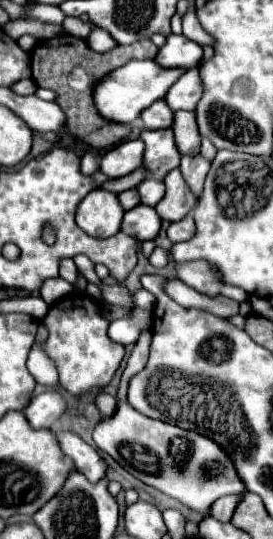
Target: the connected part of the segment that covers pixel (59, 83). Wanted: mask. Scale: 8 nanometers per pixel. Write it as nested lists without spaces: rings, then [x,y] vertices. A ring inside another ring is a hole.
[[[52,38],[44,44],[38,44],[32,50],[32,78],[40,88],[50,88],[58,94],[58,104],[62,106],[62,110],[66,112],[66,132],[74,134],[76,138],[84,140],[86,144],[90,144],[92,148],[110,148],[116,142],[120,142],[122,138],[126,138],[132,130],[130,124],[118,124],[118,122],[108,122],[106,118],[100,118],[100,114],[96,114],[96,106],[92,102],[92,90],[96,86],[96,82],[100,78],[104,78],[104,74],[110,74],[112,70],[124,66],[128,60],[146,60],[146,58],[154,58],[158,54],[158,48],[154,46],[154,42],[150,38],[144,38],[140,42],[134,42],[132,46],[116,46],[110,54],[96,54],[94,50],[88,48],[86,40],[82,38]],[[84,66],[84,84],[88,88],[78,88],[78,74],[76,70],[82,70]]]

